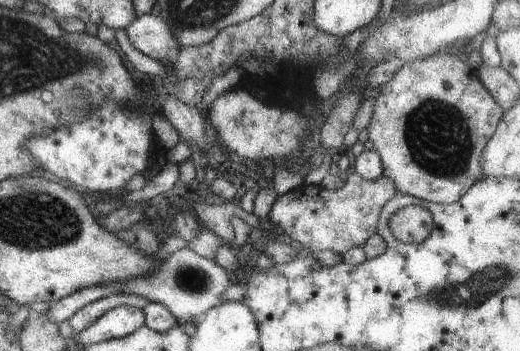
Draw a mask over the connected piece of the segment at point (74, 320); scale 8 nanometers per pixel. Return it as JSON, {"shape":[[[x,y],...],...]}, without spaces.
{"shape":[[[110,294],[77,309],[76,313],[73,313],[67,320],[73,331],[79,332],[96,321],[100,314],[103,314],[107,309],[116,306],[130,306],[142,310],[145,305],[148,305],[148,302],[148,300],[132,294]]]}

